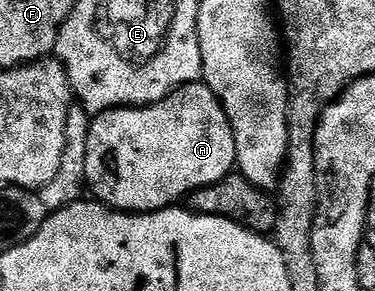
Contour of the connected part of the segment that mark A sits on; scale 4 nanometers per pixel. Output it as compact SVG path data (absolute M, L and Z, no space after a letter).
M204 82L187 84L177 87L169 95L163 97L158 103L145 106L118 106L111 111L102 111L90 122L89 136L87 137L87 169L85 170L85 181L90 192L94 191L96 198L107 207L115 211L128 211L130 213L144 213L146 211L164 211L172 207L178 201L184 200L195 189L211 185L223 177L227 177L236 168L237 154L235 153L235 137L231 125L227 121L227 113L223 105L215 97L210 87Z

